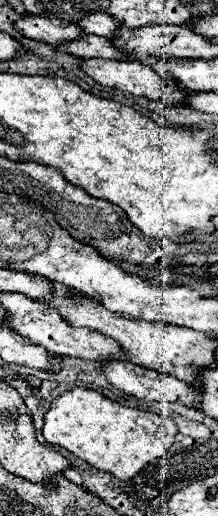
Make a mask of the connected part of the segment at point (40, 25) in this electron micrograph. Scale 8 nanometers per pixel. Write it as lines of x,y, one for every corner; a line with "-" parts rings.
24,16
16,22
16,30
22,36
42,40
54,46
84,36
84,32
80,30
80,26
76,26
76,22
64,22
48,16

